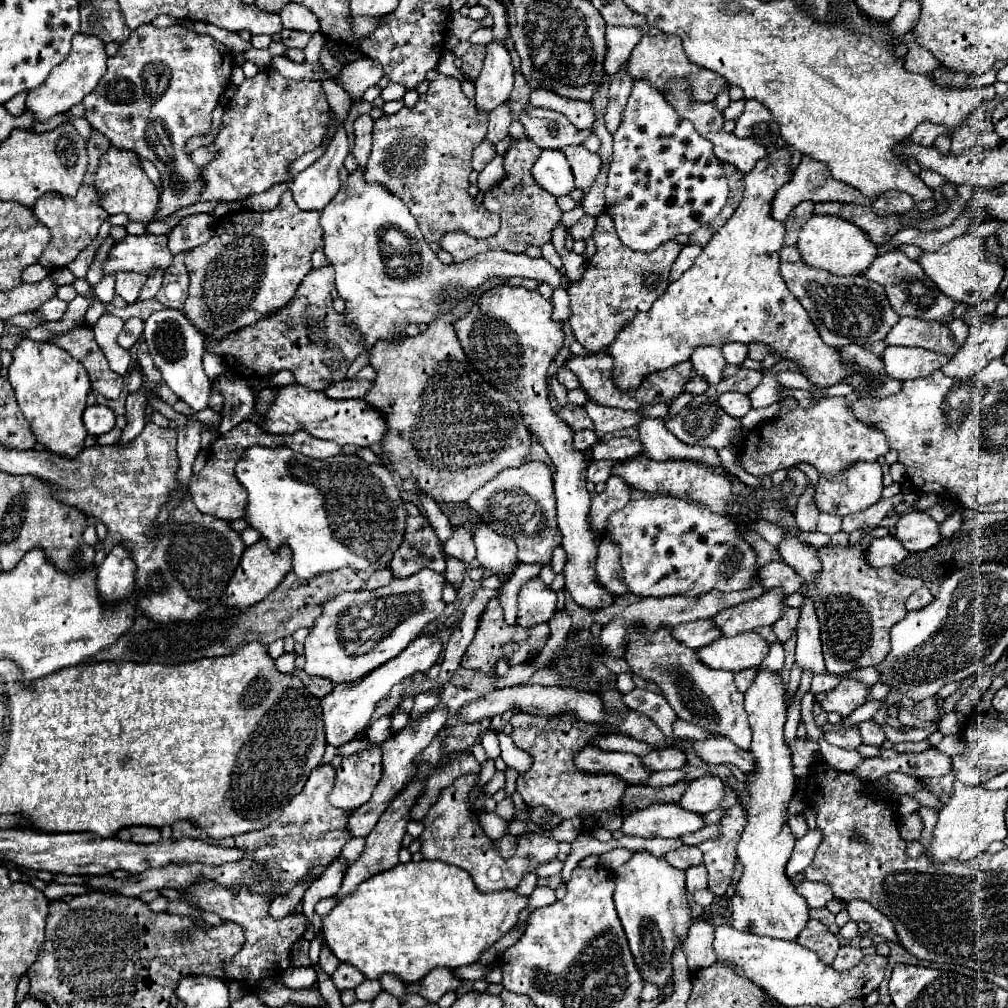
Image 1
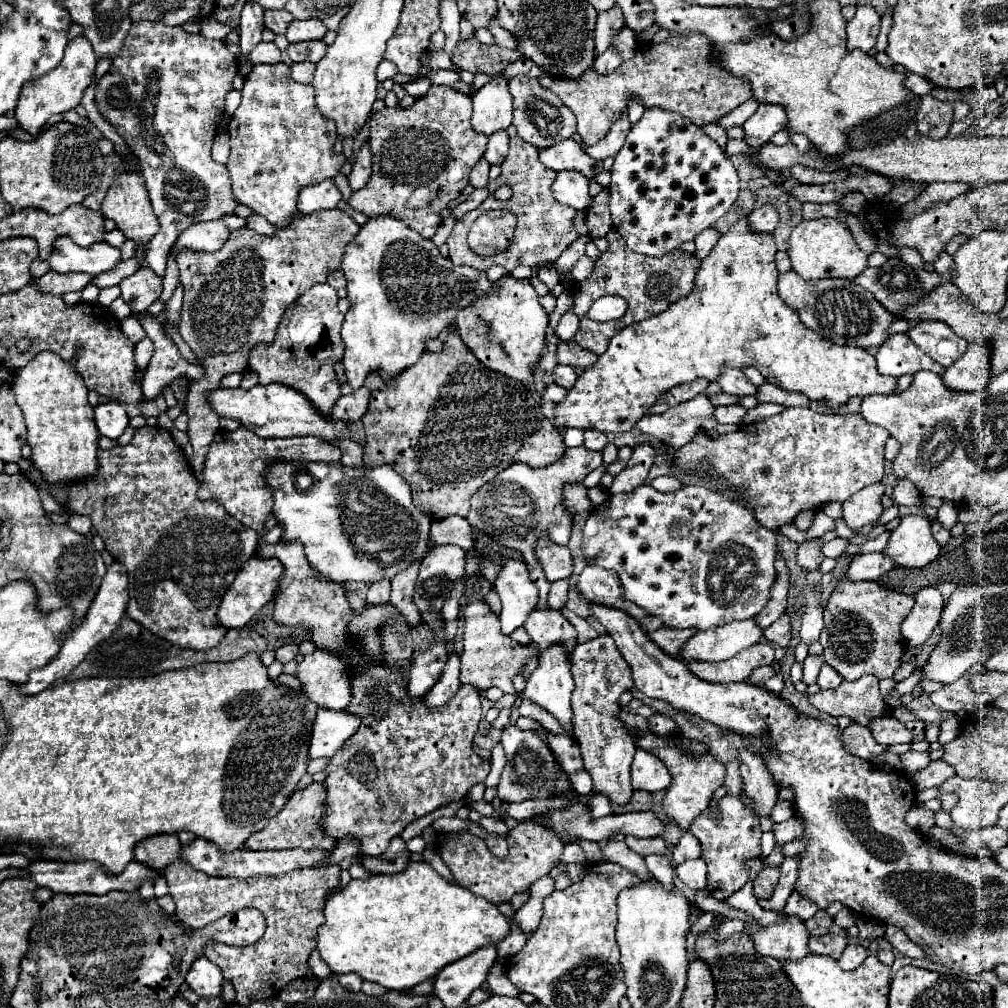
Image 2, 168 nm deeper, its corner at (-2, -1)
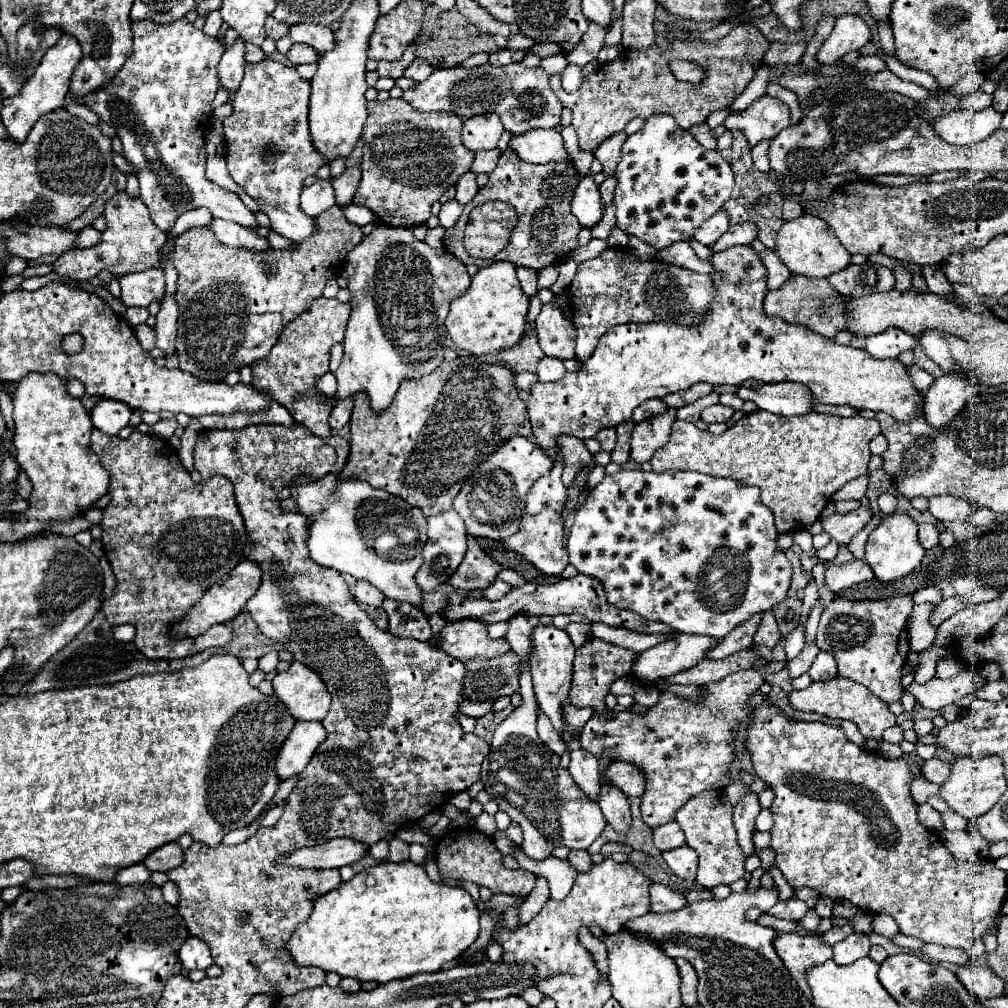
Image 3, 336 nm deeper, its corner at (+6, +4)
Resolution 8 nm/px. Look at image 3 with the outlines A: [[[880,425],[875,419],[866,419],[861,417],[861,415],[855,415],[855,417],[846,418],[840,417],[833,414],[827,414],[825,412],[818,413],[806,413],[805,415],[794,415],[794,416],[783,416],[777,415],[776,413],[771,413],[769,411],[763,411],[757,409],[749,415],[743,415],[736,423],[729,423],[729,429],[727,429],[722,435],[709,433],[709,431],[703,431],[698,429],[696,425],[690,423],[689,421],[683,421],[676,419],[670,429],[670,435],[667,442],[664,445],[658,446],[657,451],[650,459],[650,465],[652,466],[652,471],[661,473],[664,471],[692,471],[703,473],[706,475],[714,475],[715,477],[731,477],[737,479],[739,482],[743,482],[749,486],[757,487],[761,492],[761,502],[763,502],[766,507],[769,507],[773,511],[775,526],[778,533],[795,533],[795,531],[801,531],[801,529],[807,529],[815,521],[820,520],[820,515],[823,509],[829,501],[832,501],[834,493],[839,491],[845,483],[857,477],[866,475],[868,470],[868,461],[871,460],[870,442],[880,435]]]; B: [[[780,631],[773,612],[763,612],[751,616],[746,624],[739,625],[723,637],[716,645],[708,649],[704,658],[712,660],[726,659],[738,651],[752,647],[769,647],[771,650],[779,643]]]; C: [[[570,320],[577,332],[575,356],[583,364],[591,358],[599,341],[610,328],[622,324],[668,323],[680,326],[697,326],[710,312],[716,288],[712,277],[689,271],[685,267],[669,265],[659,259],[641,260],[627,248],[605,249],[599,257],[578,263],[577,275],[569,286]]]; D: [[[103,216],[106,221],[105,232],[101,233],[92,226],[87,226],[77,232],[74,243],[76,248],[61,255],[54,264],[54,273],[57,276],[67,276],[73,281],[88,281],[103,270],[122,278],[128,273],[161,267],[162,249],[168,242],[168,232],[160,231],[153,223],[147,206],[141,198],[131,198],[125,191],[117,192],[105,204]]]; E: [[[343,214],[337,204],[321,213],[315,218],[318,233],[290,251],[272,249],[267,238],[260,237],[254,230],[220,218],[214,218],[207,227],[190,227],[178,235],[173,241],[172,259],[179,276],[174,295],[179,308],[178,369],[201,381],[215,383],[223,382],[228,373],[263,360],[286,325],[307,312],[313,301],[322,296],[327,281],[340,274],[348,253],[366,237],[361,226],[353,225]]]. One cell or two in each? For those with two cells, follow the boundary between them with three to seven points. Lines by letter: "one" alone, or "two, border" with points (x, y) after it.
A: one
B: two, border (762, 613), (755, 632), (751, 637), (753, 646)
C: one
D: two, border (102, 233), (92, 246), (76, 248)
E: two, border (206, 228), (227, 246), (240, 247), (253, 252), (271, 249)

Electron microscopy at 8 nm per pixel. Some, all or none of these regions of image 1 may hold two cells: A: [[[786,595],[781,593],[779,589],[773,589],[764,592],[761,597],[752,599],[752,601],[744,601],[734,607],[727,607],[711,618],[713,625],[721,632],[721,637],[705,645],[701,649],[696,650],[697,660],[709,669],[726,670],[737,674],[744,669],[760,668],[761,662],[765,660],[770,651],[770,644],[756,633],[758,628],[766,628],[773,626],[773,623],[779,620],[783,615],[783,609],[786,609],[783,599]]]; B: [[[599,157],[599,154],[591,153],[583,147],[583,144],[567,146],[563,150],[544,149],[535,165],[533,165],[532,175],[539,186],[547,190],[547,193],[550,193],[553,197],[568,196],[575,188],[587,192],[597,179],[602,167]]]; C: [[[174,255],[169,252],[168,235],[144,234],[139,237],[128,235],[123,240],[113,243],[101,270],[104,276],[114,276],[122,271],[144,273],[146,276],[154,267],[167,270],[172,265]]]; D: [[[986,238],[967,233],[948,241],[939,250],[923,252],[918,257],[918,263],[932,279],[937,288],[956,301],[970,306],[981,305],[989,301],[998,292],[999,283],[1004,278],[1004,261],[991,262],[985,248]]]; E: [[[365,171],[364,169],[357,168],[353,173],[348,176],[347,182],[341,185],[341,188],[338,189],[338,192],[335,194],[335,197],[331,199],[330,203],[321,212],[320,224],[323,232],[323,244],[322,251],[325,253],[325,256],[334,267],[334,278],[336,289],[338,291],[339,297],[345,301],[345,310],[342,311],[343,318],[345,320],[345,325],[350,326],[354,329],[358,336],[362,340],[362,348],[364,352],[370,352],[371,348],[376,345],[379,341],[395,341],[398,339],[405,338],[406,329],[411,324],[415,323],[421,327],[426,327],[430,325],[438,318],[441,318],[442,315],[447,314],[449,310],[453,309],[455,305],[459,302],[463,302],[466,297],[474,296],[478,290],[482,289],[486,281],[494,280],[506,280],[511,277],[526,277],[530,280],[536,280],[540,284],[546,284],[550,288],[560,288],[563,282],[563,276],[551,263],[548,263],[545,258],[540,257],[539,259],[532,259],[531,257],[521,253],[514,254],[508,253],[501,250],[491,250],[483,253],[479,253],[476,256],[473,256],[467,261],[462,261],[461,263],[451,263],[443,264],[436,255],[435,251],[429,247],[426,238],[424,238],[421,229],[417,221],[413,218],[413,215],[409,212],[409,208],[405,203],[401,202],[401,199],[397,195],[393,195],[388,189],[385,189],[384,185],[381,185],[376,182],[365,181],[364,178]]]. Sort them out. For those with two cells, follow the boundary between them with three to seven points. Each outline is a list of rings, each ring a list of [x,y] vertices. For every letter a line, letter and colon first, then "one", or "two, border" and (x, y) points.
A: two, border (755, 632), (749, 630), (739, 632), (733, 636), (721, 637)
B: two, border (562, 150), (562, 154), (571, 169), (573, 184), (576, 187)
C: one
D: one
E: one

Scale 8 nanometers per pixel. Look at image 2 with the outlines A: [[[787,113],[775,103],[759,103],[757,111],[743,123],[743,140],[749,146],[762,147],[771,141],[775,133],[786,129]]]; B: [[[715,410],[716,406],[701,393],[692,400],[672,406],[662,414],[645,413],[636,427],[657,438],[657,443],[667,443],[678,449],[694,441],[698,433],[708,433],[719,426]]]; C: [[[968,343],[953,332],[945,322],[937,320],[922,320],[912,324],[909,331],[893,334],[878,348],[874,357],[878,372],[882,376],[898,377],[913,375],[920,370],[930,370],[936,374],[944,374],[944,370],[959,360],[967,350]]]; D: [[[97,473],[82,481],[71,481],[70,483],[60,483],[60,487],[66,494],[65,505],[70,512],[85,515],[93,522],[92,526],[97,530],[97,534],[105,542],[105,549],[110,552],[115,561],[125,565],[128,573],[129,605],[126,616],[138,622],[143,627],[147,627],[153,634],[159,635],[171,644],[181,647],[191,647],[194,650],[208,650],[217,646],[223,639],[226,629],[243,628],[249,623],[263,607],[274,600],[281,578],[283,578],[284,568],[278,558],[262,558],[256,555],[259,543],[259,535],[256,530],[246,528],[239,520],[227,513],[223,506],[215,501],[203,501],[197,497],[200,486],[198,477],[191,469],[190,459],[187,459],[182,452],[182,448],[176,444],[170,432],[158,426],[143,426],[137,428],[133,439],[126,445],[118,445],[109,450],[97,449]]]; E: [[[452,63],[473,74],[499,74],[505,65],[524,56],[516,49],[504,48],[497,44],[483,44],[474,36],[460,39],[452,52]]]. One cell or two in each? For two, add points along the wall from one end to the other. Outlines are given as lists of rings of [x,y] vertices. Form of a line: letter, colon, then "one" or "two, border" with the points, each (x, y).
A: one
B: one
C: two, border (905, 336), (925, 353), (945, 368)
D: two, border (255, 555), (236, 573), (216, 611), (217, 620), (226, 628)
E: one

